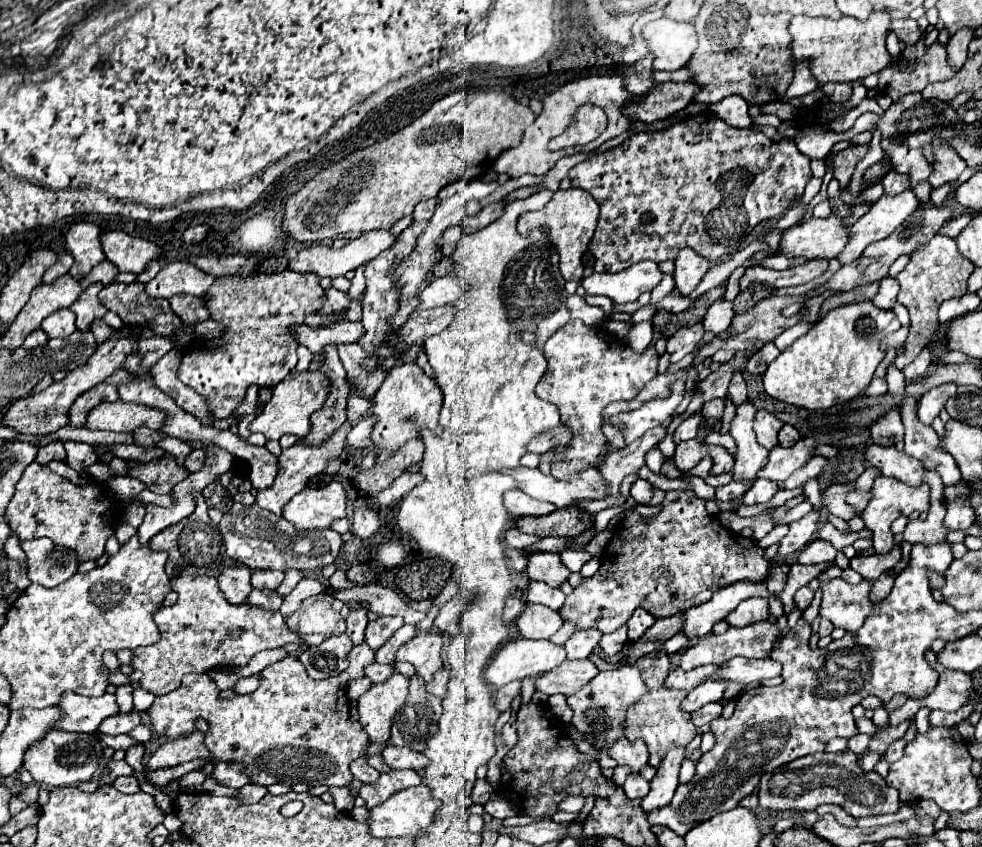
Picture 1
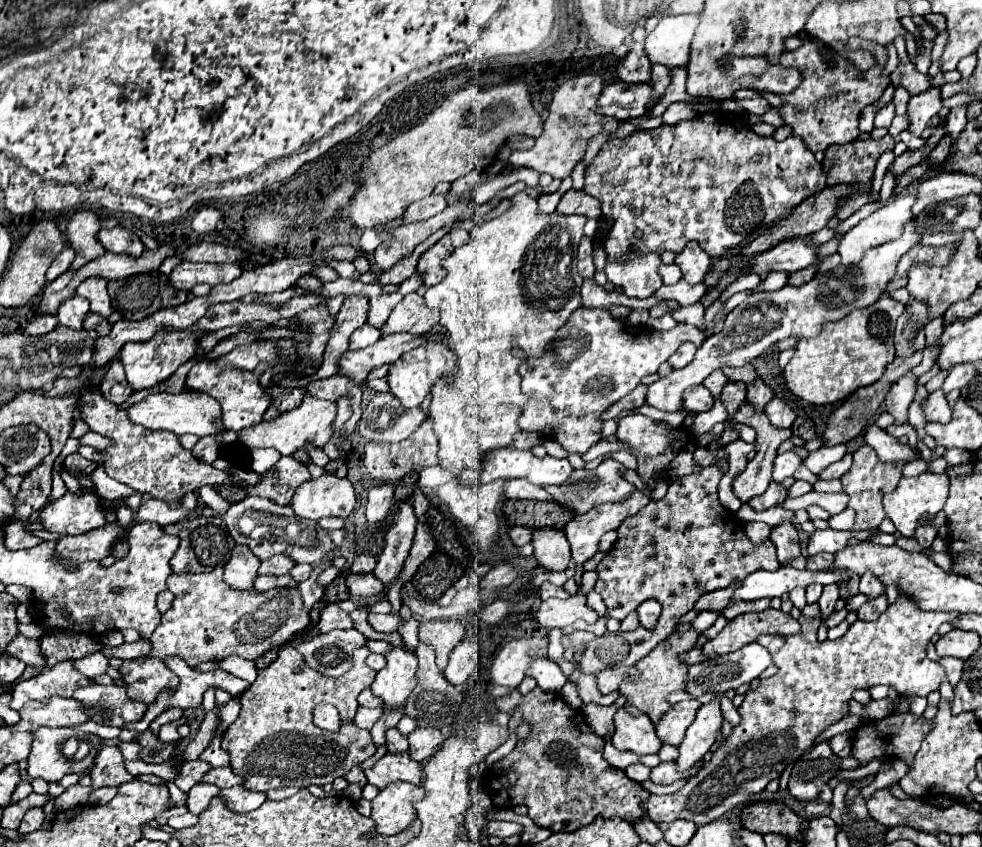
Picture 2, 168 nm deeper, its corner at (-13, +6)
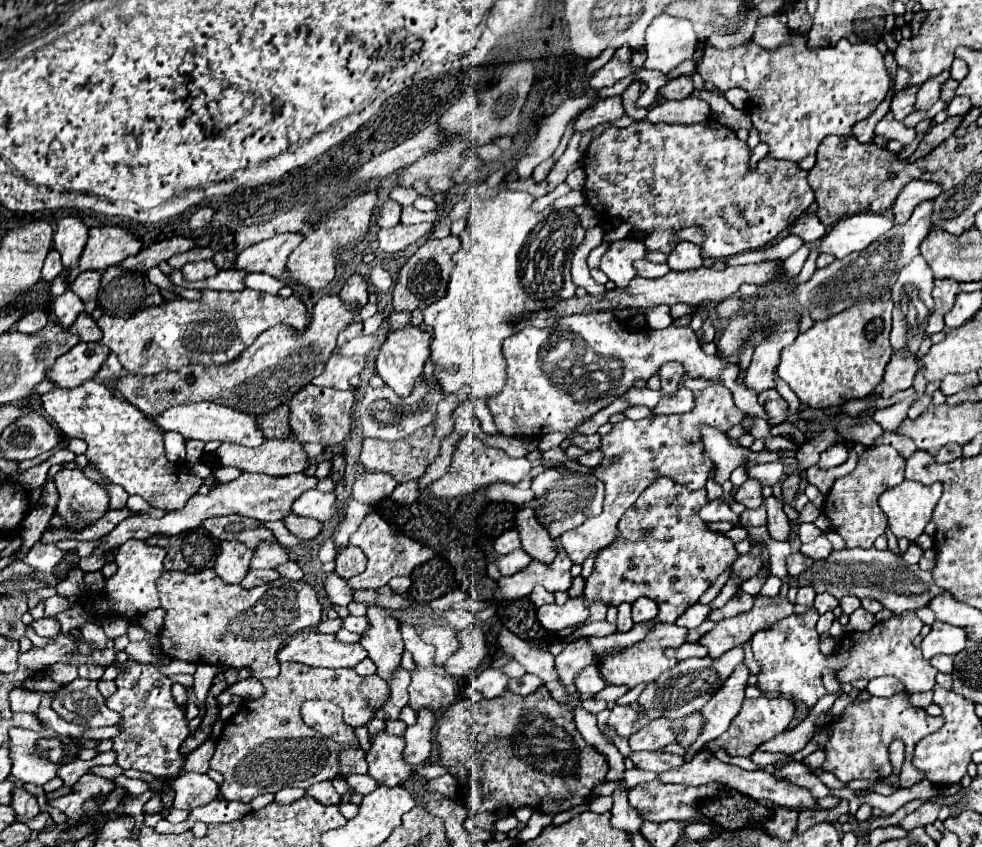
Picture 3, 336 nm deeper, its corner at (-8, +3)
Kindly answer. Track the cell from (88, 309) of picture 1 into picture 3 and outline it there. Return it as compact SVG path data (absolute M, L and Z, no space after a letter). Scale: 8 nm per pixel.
M84 271L76 277L76 281L70 285L70 289L84 301L86 313L92 313L96 309L98 301L98 287L100 287L102 271Z

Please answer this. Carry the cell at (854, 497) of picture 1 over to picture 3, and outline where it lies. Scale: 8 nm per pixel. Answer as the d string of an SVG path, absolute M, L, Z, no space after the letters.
M890 445L868 447L860 455L856 469L846 477L836 479L830 493L826 495L828 505L822 507L822 513L832 521L834 531L844 539L848 549L854 549L854 547L870 549L874 547L874 541L886 531L888 521L882 509L878 507L878 497L886 489L896 487L904 481L904 467L906 467L906 461Z

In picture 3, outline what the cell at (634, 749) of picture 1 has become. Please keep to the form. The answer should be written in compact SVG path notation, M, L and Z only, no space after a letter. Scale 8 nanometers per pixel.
M616 705L612 711L610 711L610 717L608 717L608 725L624 739L628 739L634 731L634 723L636 723L636 717L638 713L630 707L630 705Z

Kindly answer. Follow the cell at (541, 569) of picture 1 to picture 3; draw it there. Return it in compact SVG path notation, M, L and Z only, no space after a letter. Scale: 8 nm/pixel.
M528 505L518 507L518 517L516 517L516 531L520 533L522 549L544 563L550 563L556 557L556 543L550 539L548 531L536 521L534 511Z

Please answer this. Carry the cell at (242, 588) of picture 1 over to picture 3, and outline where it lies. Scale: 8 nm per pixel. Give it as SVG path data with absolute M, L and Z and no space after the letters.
M220 541L220 553L216 557L214 571L224 583L240 583L250 569L252 549L238 541Z

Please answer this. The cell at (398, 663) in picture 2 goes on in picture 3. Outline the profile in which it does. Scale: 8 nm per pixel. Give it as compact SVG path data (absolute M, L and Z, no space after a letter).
M366 605L366 617L370 621L366 633L360 637L360 645L368 651L368 657L376 663L378 675L390 681L404 651L402 637L398 633L398 621L378 605Z

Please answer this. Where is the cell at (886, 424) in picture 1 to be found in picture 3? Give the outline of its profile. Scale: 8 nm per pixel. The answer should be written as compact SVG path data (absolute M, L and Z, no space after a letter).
M896 351L886 365L884 381L882 381L882 397L892 397L896 391L912 387L914 375L918 373L918 355L910 351Z

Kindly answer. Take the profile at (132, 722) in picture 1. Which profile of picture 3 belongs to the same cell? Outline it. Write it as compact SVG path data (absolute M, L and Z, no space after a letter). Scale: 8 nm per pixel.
M80 677L58 689L52 709L66 721L82 727L110 727L120 721L120 715L106 707L96 681Z

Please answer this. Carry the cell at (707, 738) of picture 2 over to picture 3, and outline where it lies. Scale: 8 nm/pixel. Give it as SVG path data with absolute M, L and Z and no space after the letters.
M746 663L738 665L738 669L734 669L734 673L726 679L726 685L722 685L722 689L718 689L718 693L702 707L700 713L704 715L706 725L704 725L704 731L698 737L698 741L688 749L688 755L684 757L686 761L690 761L696 755L696 751L700 751L704 747L704 743L720 737L728 729L730 721L738 715L738 711L742 707L748 677L750 677L750 671L748 671Z

